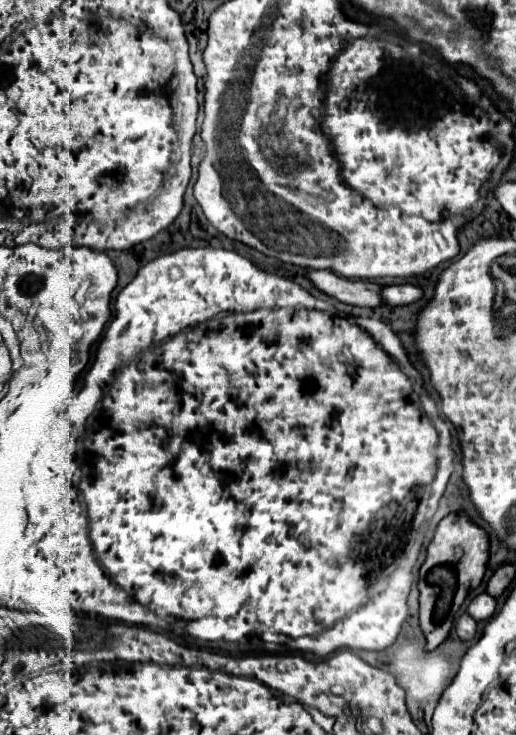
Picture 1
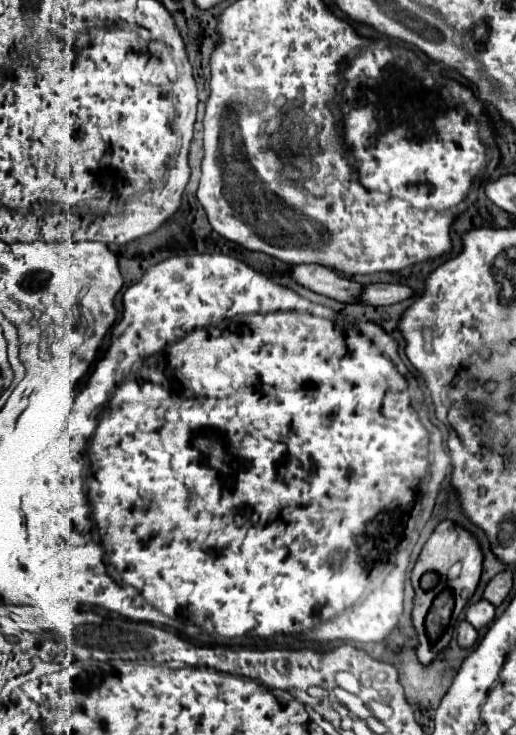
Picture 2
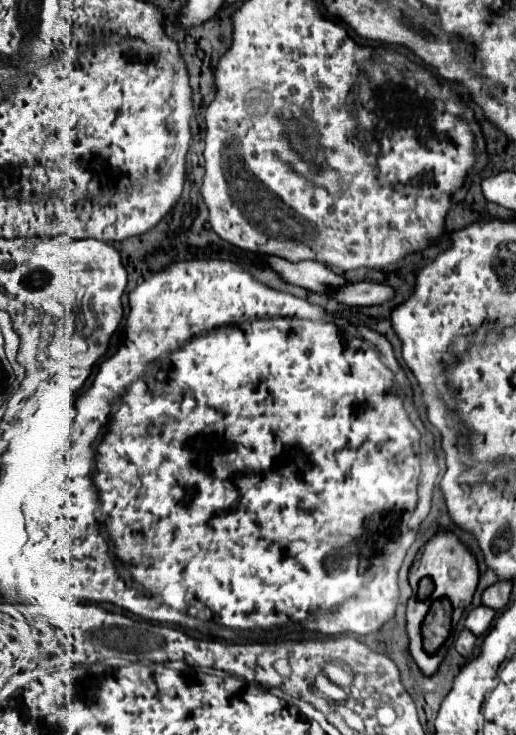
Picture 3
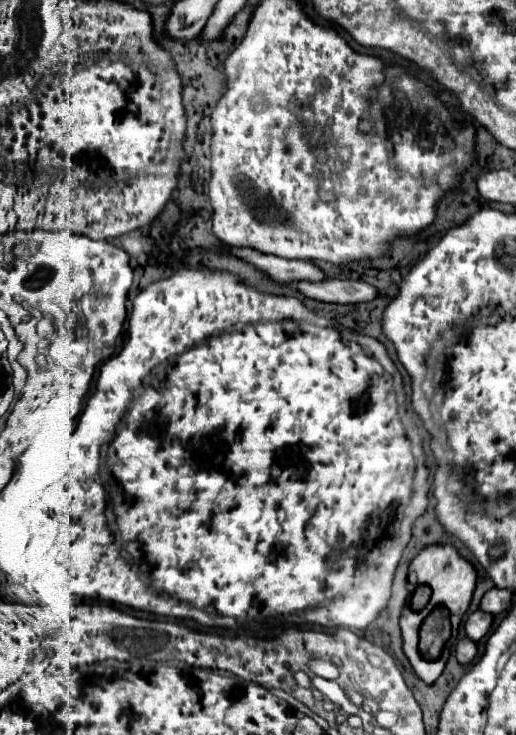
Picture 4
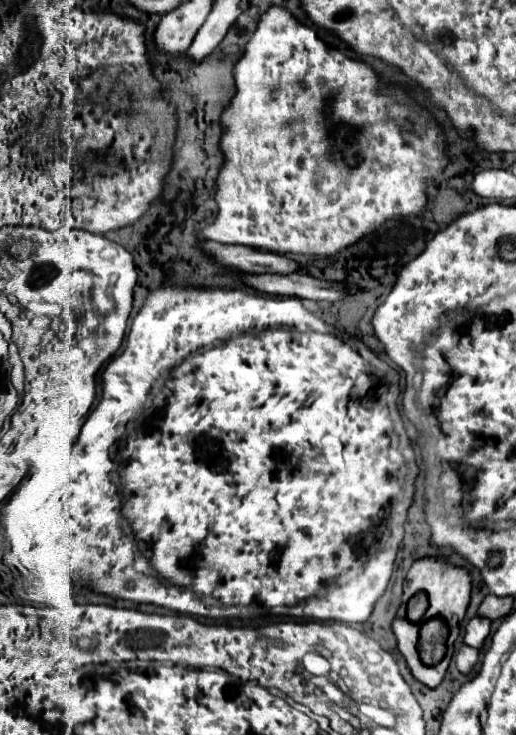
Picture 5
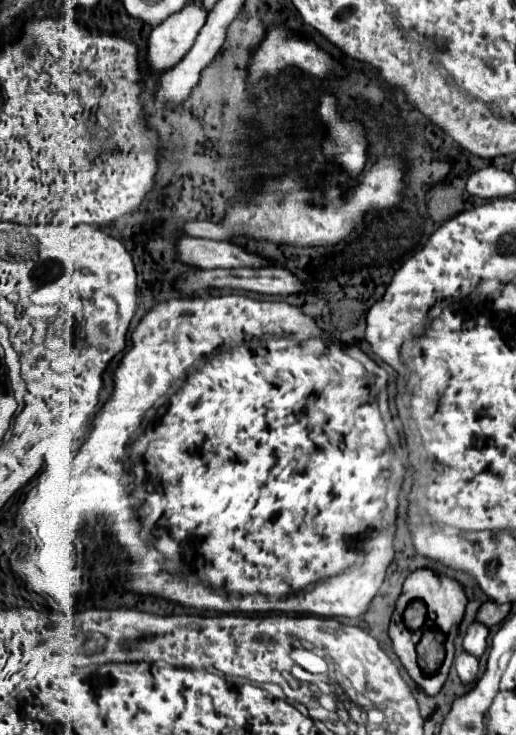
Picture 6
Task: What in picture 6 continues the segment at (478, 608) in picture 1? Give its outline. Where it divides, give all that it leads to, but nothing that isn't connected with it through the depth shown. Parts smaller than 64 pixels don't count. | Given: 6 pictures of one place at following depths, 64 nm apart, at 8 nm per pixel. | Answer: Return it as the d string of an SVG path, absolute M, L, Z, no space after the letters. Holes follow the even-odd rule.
M472 622L464 636L464 650L480 658L486 650L486 638L488 638L488 626L482 622Z

